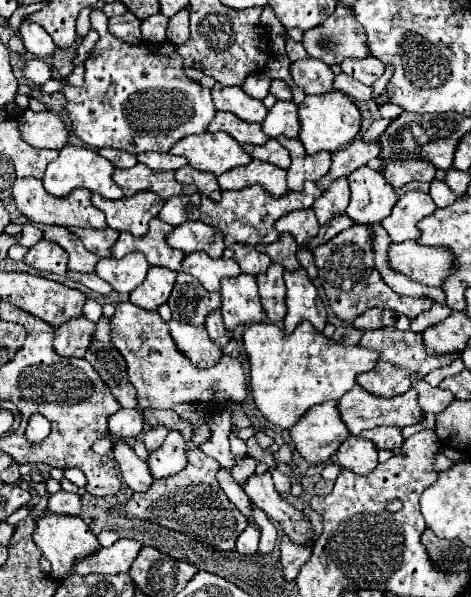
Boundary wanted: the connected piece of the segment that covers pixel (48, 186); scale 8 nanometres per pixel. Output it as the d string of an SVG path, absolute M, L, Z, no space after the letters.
M65 146L59 152L59 156L47 166L47 172L43 176L43 186L53 196L67 196L73 188L85 186L91 192L97 192L105 198L119 200L119 198L123 198L123 190L115 184L113 172L115 172L115 166L107 158L103 158L97 150L91 150L85 146Z

